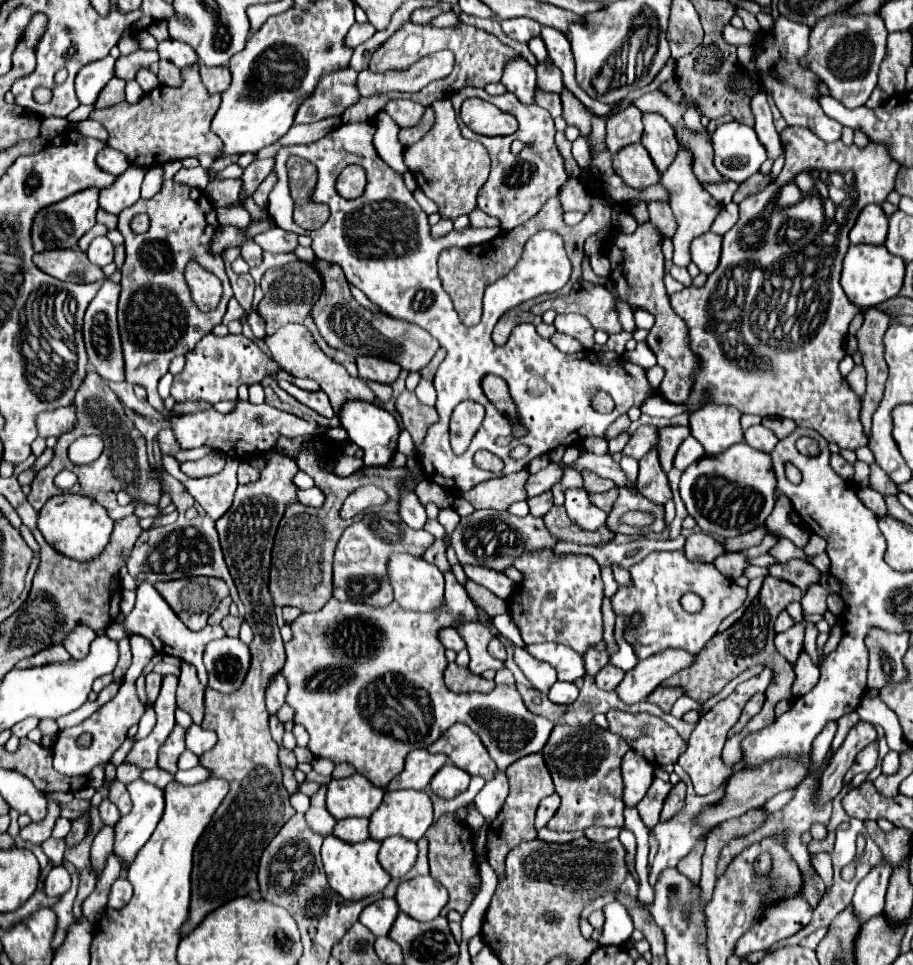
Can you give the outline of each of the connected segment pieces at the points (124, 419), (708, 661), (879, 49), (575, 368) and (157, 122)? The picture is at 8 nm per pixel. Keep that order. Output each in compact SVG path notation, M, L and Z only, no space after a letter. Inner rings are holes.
M88 372L86 380L82 382L80 390L76 392L74 406L78 412L78 420L76 420L74 428L70 432L66 432L62 438L58 438L58 444L54 446L52 462L46 468L42 468L32 482L32 492L28 494L28 502L32 504L32 508L36 508L36 512L40 512L42 506L52 496L60 494L60 490L54 486L54 476L62 470L72 470L74 474L78 474L78 482L72 486L70 492L96 500L98 504L102 504L106 508L106 512L112 520L120 520L120 518L134 514L134 504L158 504L160 480L156 476L156 468L150 466L150 462L146 458L144 436L134 428L134 422L130 420L130 416L126 416L118 396L102 382L102 378L98 378L96 372ZM90 434L96 434L104 440L104 452L92 464L84 464L84 466L72 464L68 458L68 446L76 438L90 436ZM118 490L130 492L130 496L134 496L134 504L120 506L116 500Z
M766 576L764 578L764 584L762 584L762 590L760 594L752 600L752 604L746 608L744 616L734 622L728 630L712 636L708 640L708 644L702 648L702 652L696 654L696 660L690 668L684 668L680 674L674 674L670 678L664 680L662 686L672 686L672 688L682 688L686 696L690 696L692 700L704 704L706 700L710 700L714 694L718 694L730 680L734 680L740 672L742 672L742 666L756 666L756 664L762 664L762 666L770 666L774 668L774 682L768 686L768 692L766 692L766 702L764 702L764 708L760 714L754 716L752 722L746 724L746 730L762 730L764 726L772 724L774 720L774 706L782 700L782 698L790 698L792 696L792 684L794 684L794 668L790 666L790 662L776 652L774 648L774 620L776 616L794 600L800 602L802 594L800 594L800 588L786 582L786 580L778 580L774 576Z
M846 4L842 10L832 12L818 20L810 34L810 52L806 56L806 64L820 80L830 88L830 96L842 102L846 108L856 108L866 104L872 94L878 68L886 54L886 36L888 30L878 12L874 14L854 14L854 4Z
M360 122L360 124L344 124L328 132L324 138L306 144L306 146L290 146L282 148L276 154L274 170L278 174L278 182L270 192L268 214L276 222L276 226L296 232L308 234L312 238L312 250L318 258L342 266L348 282L360 288L370 302L374 302L384 314L414 322L426 332L430 332L440 346L446 350L444 361L440 364L434 377L434 387L437 393L435 403L440 420L430 426L424 444L416 448L420 466L424 474L440 484L446 490L470 490L472 486L490 480L494 476L506 476L518 470L524 470L534 458L544 456L558 446L572 446L578 444L582 438L600 436L604 438L608 426L632 406L640 406L646 398L652 396L650 384L646 380L646 370L638 368L636 364L626 362L624 358L612 362L610 366L602 366L594 350L564 354L560 352L550 340L538 336L532 324L518 324L510 334L504 346L496 346L492 342L492 328L496 318L500 318L512 306L533 299L542 294L559 291L570 280L570 260L564 252L562 238L556 236L556 248L552 250L552 260L544 262L544 246L538 242L526 242L522 258L518 264L500 280L490 284L484 292L484 314L480 324L464 326L452 306L450 296L442 290L436 262L444 248L450 246L476 246L497 236L500 228L476 228L468 226L464 230L452 230L442 238L432 238L428 214L418 206L412 192L404 186L404 180L398 172L394 172L376 152L372 144L374 124ZM288 156L298 156L312 162L318 170L318 184L314 190L314 200L324 202L330 206L328 222L318 230L304 230L292 220L294 202L290 196L288 186L288 170L286 160ZM348 164L358 164L368 168L368 184L360 198L344 200L336 194L336 178ZM542 250L542 254L540 254ZM542 256L542 258L540 258ZM486 374L494 374L506 380L510 398L516 404L518 420L526 430L526 436L514 438L512 428L514 424L498 412L498 408L486 398L482 392L482 378ZM596 392L606 392L614 400L614 410L610 414L600 414L592 406L592 398ZM462 400L474 400L486 408L486 418L476 432L470 448L462 456L454 456L450 442L448 442L448 422L452 410ZM574 434L574 436L572 436ZM498 436L510 436L508 446L496 446ZM518 444L528 444L530 452L514 460L510 452ZM476 450L490 450L492 454L504 460L504 470L500 474L486 472L476 468L472 456Z
M196 62L190 68L182 68L180 86L158 86L150 94L144 94L136 104L116 104L114 108L94 110L92 120L104 124L108 132L106 146L122 152L130 164L144 168L164 166L174 160L184 160L190 156L210 154L218 156L222 152L222 140L210 132L210 120L222 102L222 94L206 92L206 86L200 78L200 64Z

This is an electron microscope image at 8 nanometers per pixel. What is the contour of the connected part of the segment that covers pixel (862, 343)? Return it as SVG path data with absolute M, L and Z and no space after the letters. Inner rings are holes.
M864 308L864 324L858 330L856 338L858 338L858 348L862 352L864 358L864 368L868 372L868 386L866 386L866 394L862 398L862 412L860 412L860 420L864 424L864 434L866 438L870 438L870 420L872 414L876 412L882 394L884 394L884 382L888 376L888 368L884 362L884 332L890 326L890 316L880 312L878 308Z

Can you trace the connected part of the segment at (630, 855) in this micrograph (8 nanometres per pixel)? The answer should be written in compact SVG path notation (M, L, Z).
M621 830L619 834L619 840L622 842L626 849L626 863L628 864L628 870L630 875L634 877L636 882L639 884L638 875L635 869L635 856L637 850L636 839L633 833L629 830Z

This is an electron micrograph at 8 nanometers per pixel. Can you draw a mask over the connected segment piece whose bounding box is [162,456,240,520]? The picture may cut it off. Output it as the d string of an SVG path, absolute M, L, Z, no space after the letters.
M162 456L162 462L164 462L164 468L174 476L178 478L180 482L186 484L186 490L194 496L194 500L206 510L206 514L212 518L212 520L218 520L222 518L230 504L232 504L232 496L234 496L234 490L238 486L236 482L236 470L238 470L238 464L240 460L238 458L230 458L226 460L226 468L216 474L216 476L206 476L206 478L186 478L180 468L178 468L178 462L170 456Z

